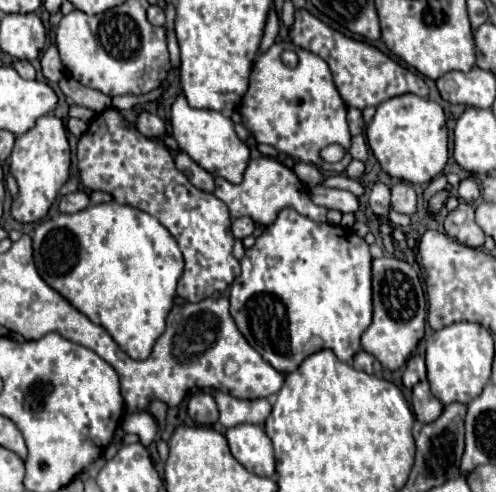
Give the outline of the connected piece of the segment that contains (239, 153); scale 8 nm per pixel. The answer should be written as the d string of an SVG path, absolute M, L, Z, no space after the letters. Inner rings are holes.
M178 94L178 98L172 104L170 110L170 124L172 124L172 136L180 144L180 148L196 160L206 172L212 172L212 176L222 176L232 184L238 184L242 180L244 168L250 160L250 148L236 136L234 122L226 118L220 112L214 110L196 110L190 108L184 94Z

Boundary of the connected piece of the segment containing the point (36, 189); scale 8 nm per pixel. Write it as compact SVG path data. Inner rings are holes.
M46 114L32 130L16 136L16 144L10 154L10 172L18 184L18 196L12 198L12 218L16 222L38 222L48 214L48 208L58 196L58 190L70 176L70 146L66 130L60 118Z

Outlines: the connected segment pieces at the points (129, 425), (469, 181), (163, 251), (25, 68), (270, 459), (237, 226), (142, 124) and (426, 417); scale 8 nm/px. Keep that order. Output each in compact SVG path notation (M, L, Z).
M138 410L138 412L130 412L124 422L122 422L124 432L130 434L138 434L140 442L144 444L144 448L150 448L152 440L156 438L156 420L152 418L150 412L146 410Z
M466 178L460 182L458 186L458 196L466 202L474 202L480 198L480 186L478 186L478 180L476 178Z
M116 200L104 204L90 204L76 214L60 214L40 222L32 236L34 264L40 278L64 296L78 312L88 316L90 322L106 328L122 352L134 360L150 356L154 342L166 328L168 312L174 306L176 284L184 272L184 258L176 238L154 216L118 204Z
M18 60L18 62L14 64L14 68L16 68L16 72L18 72L22 78L26 78L26 80L32 80L32 78L36 76L36 70L34 70L34 66L32 66L28 60Z
M240 424L226 430L232 456L252 474L274 476L274 452L272 442L264 428L256 424Z
M244 216L244 218L236 218L234 222L232 222L232 234L236 236L236 238L246 238L246 236L250 236L254 232L254 222L248 218L248 216Z
M142 112L138 116L136 128L138 128L138 132L142 132L148 138L164 138L166 136L166 126L164 126L164 122L156 114Z
M426 380L418 382L414 388L412 388L412 410L416 414L416 418L422 422L422 424L428 424L432 420L436 420L436 416L440 416L442 412L442 404L440 400L436 400L430 392L430 386Z

